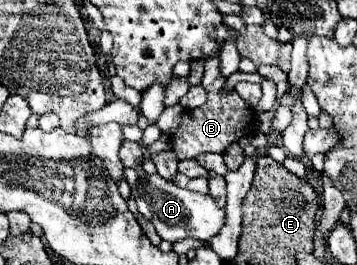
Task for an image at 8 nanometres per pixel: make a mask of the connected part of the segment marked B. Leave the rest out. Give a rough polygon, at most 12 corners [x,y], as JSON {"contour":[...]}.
{"contour":[[207,58],[209,98],[171,134],[179,160],[223,154],[255,132],[255,112]]}

